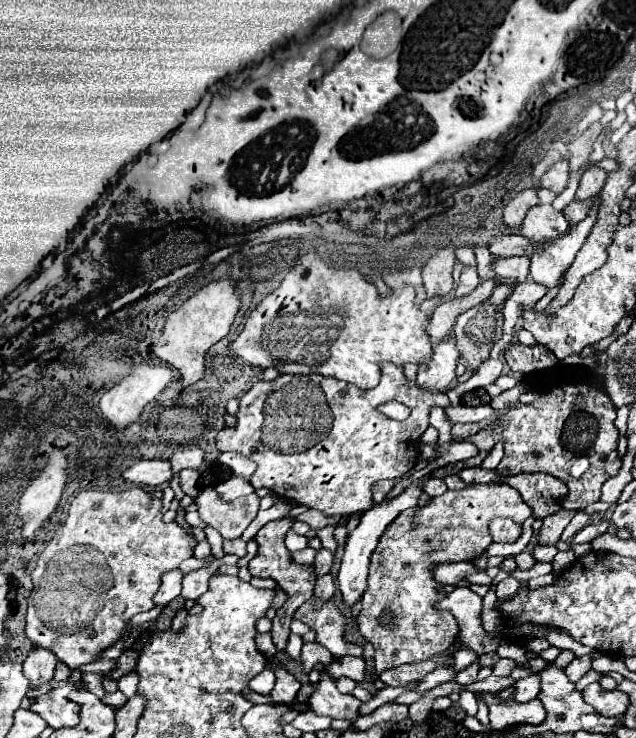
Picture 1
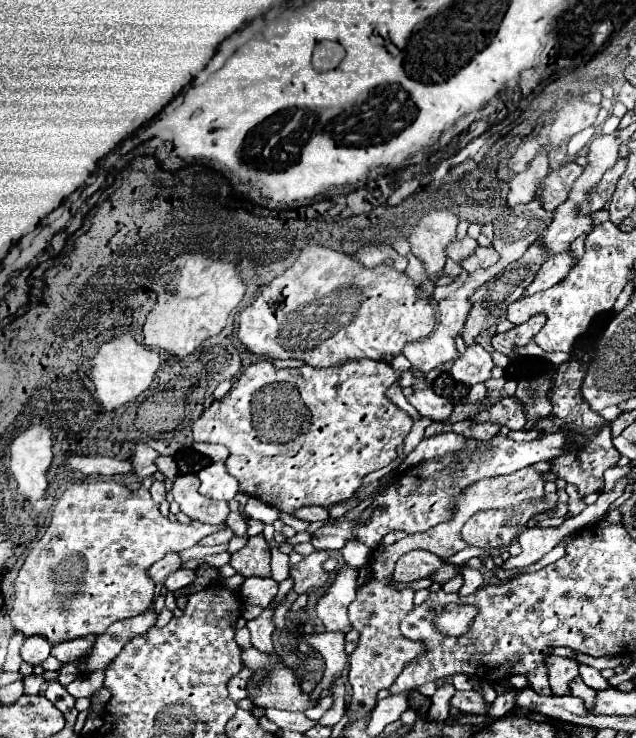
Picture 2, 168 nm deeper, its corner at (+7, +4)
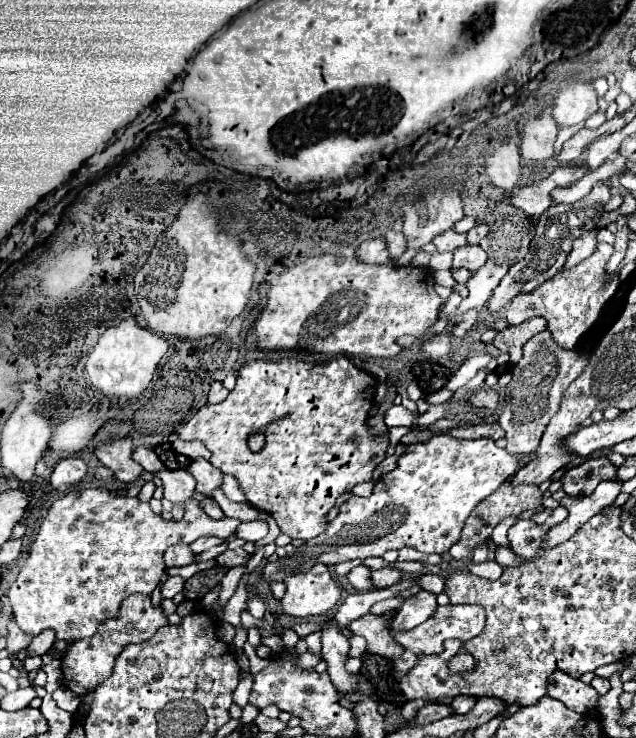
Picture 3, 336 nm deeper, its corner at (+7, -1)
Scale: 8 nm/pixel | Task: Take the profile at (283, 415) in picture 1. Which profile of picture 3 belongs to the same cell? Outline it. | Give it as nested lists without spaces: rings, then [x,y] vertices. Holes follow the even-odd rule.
[[[338,356],[338,358],[330,358],[328,364],[324,366],[314,366],[314,364],[306,364],[306,362],[298,362],[298,360],[278,360],[278,362],[264,362],[264,360],[256,360],[256,362],[250,362],[250,364],[244,364],[240,370],[238,370],[238,380],[236,380],[236,388],[228,394],[228,398],[220,404],[208,404],[208,406],[202,406],[196,416],[180,430],[180,438],[182,440],[202,440],[208,450],[212,452],[212,466],[216,466],[218,470],[222,470],[224,474],[230,474],[234,476],[238,482],[240,482],[240,488],[246,496],[246,500],[256,506],[258,510],[262,512],[268,512],[274,516],[276,524],[280,526],[280,530],[284,534],[288,534],[290,538],[302,538],[302,540],[310,540],[314,536],[318,536],[318,526],[324,524],[324,518],[326,514],[334,508],[336,504],[336,498],[350,492],[356,484],[360,482],[370,482],[372,480],[372,474],[376,470],[376,466],[386,458],[386,448],[390,446],[390,436],[388,432],[384,434],[370,434],[370,426],[368,426],[368,420],[370,420],[370,410],[374,406],[374,390],[378,386],[378,380],[362,370],[362,368],[356,368],[350,360],[346,360],[346,356]],[[256,430],[262,430],[264,436],[266,436],[266,444],[260,452],[252,452],[248,448],[248,436]]]

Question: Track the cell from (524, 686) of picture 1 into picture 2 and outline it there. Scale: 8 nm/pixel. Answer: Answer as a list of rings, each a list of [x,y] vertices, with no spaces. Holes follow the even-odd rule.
[[[510,689],[510,691],[506,691],[506,693],[502,693],[502,695],[498,695],[496,697],[496,701],[492,703],[492,707],[488,709],[488,719],[492,721],[492,719],[500,719],[500,717],[504,717],[508,711],[512,711],[514,709],[514,697],[516,697],[516,689]]]

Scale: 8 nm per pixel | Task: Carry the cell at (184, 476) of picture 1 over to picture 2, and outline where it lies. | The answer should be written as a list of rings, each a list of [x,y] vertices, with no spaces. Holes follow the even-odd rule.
[[[156,457],[154,463],[156,463],[158,471],[160,471],[164,477],[168,477],[168,479],[174,479],[174,477],[178,475],[178,467],[176,467],[176,461],[174,461],[172,457]]]

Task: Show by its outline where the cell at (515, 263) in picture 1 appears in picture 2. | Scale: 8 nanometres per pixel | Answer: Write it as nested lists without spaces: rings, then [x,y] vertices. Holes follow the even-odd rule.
[[[476,247],[474,255],[470,255],[468,259],[464,259],[464,263],[460,263],[460,265],[462,265],[464,271],[472,273],[472,271],[476,271],[476,269],[486,269],[486,267],[490,267],[490,265],[494,265],[496,261],[498,261],[498,255],[496,255],[496,251],[494,251],[492,247]]]

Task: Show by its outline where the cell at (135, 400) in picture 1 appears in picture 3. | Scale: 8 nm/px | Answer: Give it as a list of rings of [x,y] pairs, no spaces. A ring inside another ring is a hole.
[[[124,320],[116,328],[108,328],[94,352],[88,356],[86,372],[90,376],[90,382],[94,388],[98,388],[104,396],[116,396],[116,398],[136,398],[142,390],[148,388],[154,370],[158,368],[158,362],[168,350],[168,342],[144,328],[140,328],[134,320]]]

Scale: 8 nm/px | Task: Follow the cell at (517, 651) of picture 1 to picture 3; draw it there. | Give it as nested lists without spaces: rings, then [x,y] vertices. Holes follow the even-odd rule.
[[[554,672],[548,678],[548,696],[564,702],[568,708],[580,714],[598,704],[598,692],[590,684],[584,684],[566,672]]]

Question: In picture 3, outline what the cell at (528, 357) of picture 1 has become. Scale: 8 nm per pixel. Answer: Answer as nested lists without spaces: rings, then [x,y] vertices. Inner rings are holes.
[[[530,318],[518,326],[508,326],[504,328],[502,332],[496,334],[494,338],[494,346],[500,350],[500,352],[506,352],[510,356],[510,362],[516,364],[522,356],[522,346],[524,342],[528,342],[532,336],[540,334],[546,330],[546,320],[544,318]]]

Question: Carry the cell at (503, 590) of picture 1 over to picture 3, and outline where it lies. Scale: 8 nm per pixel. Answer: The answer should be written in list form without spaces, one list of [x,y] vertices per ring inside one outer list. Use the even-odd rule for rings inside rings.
[[[482,562],[482,564],[470,564],[468,570],[476,576],[482,576],[482,578],[488,578],[488,580],[496,580],[502,572],[502,566],[498,562]]]

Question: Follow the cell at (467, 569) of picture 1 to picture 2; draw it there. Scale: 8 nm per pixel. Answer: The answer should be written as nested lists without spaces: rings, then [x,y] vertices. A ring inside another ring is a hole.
[[[410,551],[406,553],[394,567],[392,579],[394,581],[416,581],[422,577],[428,577],[434,569],[446,565],[438,555],[432,555],[430,551]]]

